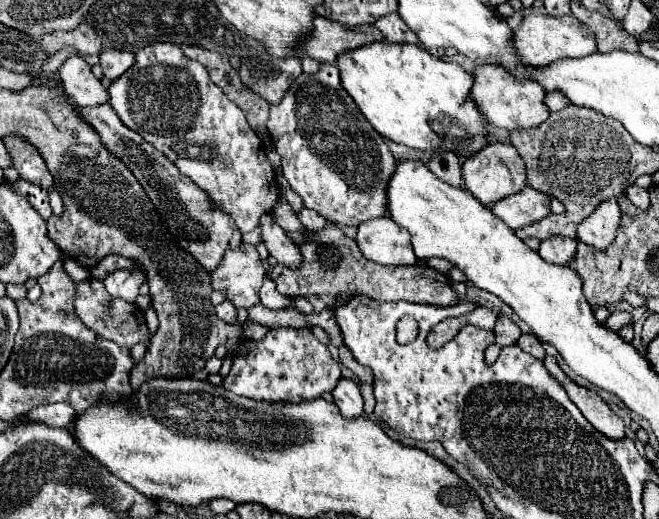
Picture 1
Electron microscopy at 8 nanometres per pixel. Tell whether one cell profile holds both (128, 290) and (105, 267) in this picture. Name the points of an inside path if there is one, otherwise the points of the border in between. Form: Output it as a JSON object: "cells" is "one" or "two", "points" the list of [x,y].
{"cells":"two","points":[[103,280],[106,279],[106,276],[108,274],[111,274],[116,270],[136,266]]}

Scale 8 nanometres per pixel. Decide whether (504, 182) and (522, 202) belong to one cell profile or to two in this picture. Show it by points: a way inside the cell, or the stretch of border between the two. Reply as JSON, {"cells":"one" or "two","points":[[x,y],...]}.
{"cells":"two","points":[[490,208],[498,200],[518,194],[527,185]]}

